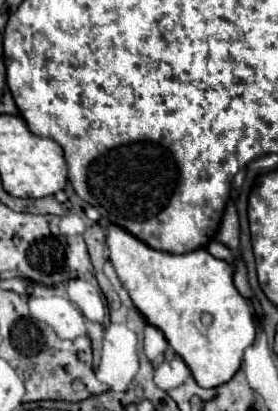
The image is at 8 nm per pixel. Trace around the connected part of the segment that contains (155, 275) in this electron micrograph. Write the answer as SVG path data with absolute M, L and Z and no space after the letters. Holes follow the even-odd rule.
M111 224L107 228L107 248L109 248L109 260L113 262L117 276L123 284L123 288L129 292L131 302L135 308L141 312L141 316L155 328L163 332L171 348L185 360L189 366L193 378L197 380L199 386L203 388L217 388L233 374L239 370L243 362L243 352L249 348L255 340L255 322L253 322L253 312L247 304L247 300L237 292L233 286L233 268L211 256L205 248L193 250L189 254L169 254L169 252L159 252L149 246L145 246L141 240L133 238L127 230ZM209 312L213 316L211 326L201 324L201 314Z

